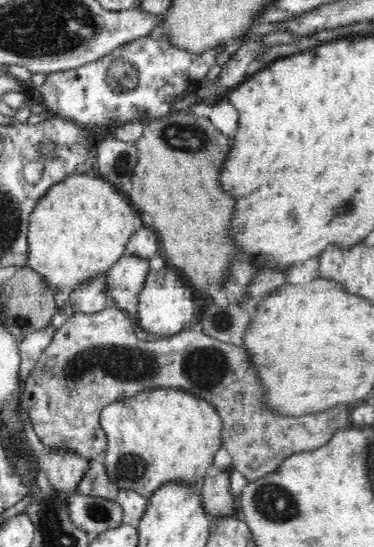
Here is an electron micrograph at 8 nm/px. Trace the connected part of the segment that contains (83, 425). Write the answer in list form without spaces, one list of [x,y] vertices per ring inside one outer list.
[[[114,304],[95,313],[75,309],[71,317],[53,337],[54,341],[38,359],[23,385],[23,406],[32,421],[32,426],[45,449],[69,448],[77,454],[93,460],[102,457],[107,447],[107,436],[101,427],[100,413],[111,402],[134,396],[144,389],[157,386],[183,388],[215,405],[223,420],[222,443],[232,457],[232,467],[237,468],[250,482],[265,477],[279,469],[287,457],[297,453],[309,453],[327,445],[339,429],[351,428],[351,411],[347,405],[331,406],[319,413],[291,416],[279,414],[267,404],[267,388],[261,382],[251,356],[245,349],[218,341],[205,332],[196,335],[190,330],[175,335],[163,336],[150,342],[135,335],[133,323],[127,310]]]

